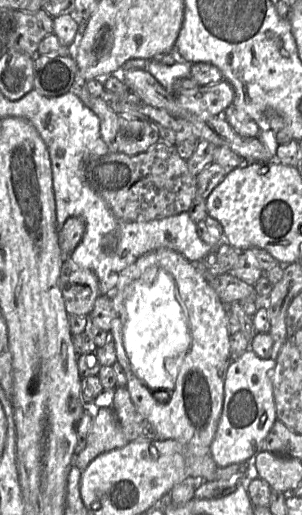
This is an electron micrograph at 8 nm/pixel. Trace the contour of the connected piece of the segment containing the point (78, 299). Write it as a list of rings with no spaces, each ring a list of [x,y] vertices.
[[[65,259],[59,281],[67,313],[69,315],[88,316],[94,307],[95,300],[102,295],[95,273],[78,266],[69,259]]]

